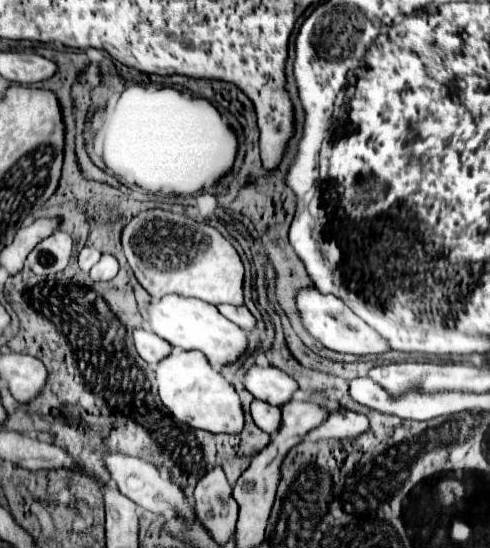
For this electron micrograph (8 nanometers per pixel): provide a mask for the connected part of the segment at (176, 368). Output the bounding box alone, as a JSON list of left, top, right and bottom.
[156,347,244,433]

